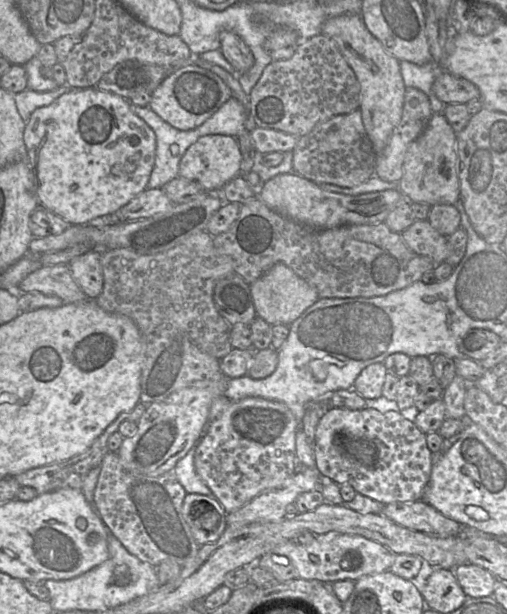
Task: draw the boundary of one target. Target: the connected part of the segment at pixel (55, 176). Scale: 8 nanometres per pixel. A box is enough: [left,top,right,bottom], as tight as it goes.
[23,86,156,225]

